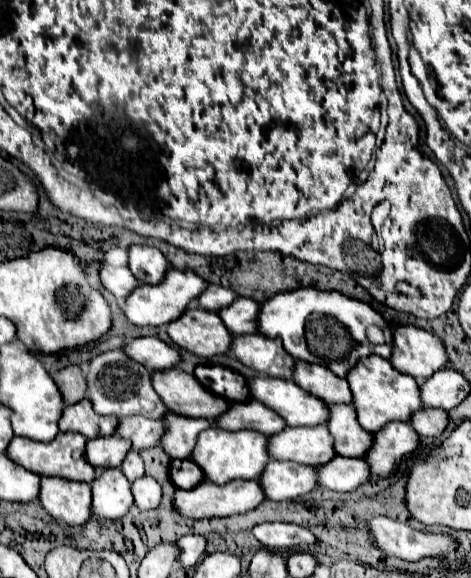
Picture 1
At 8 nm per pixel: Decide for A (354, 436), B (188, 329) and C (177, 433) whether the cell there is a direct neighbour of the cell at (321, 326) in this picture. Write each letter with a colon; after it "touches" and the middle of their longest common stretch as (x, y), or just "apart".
A: apart
B: touches (223, 324)
C: apart

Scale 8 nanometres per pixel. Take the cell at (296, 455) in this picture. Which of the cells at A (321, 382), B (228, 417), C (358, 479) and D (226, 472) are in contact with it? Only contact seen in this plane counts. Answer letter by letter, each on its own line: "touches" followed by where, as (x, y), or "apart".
A: apart
B: touches (276, 432)
C: touches (325, 462)
D: touches (267, 448)

